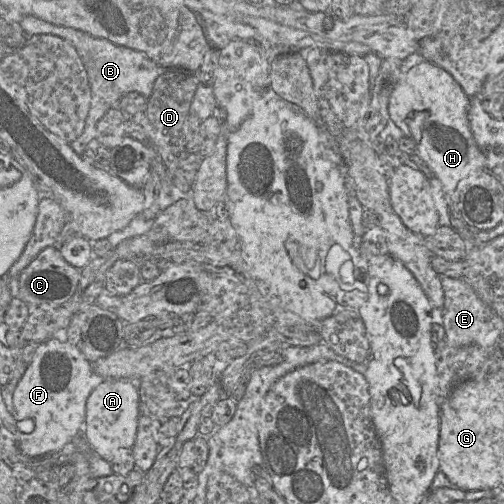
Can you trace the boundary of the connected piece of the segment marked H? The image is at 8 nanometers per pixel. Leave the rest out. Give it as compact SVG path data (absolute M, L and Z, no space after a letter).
M423 61L402 75L392 91L388 112L391 120L404 135L413 141L415 153L426 163L442 184L447 194L447 206L451 227L469 246L477 246L472 231L463 219L457 204L457 185L470 174L486 169L486 159L475 143L468 121L470 98L461 86L443 68Z

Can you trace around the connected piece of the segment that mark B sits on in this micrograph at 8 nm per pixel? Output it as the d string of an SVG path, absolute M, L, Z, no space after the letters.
M26 15L20 20L20 26L27 37L36 35L57 36L71 44L85 67L91 91L90 107L81 135L69 143L72 150L81 155L89 141L96 136L98 121L111 108L118 108L122 96L137 92L148 99L153 91L156 79L165 71L142 52L115 45L105 39L92 37L74 28L54 25L35 16Z

